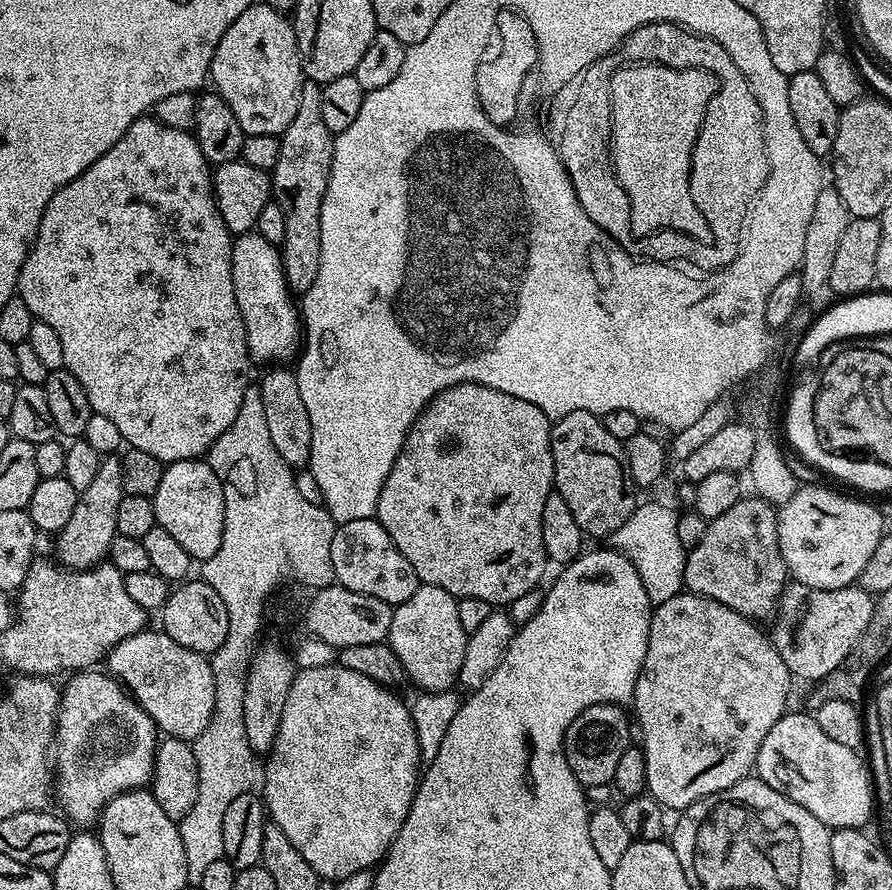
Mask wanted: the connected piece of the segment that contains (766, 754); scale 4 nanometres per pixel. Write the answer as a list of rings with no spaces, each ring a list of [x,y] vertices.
[[[785,711],[784,716],[770,726],[770,734],[762,738],[755,775],[764,780],[766,786],[774,786],[774,790],[810,810],[829,830],[863,829],[872,816],[872,780],[867,766],[860,761],[861,753],[834,742],[834,738],[818,727],[815,715],[792,711]]]

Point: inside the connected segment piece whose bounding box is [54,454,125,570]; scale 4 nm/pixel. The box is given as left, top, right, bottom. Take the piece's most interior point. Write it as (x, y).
(85, 541)

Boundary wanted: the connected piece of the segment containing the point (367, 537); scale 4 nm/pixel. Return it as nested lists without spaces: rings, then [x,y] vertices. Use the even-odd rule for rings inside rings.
[[[376,519],[355,520],[337,527],[334,542],[330,542],[330,559],[334,562],[335,583],[358,594],[370,594],[393,606],[406,602],[410,594],[420,587],[420,579],[414,574],[414,566],[402,558],[402,550],[394,546],[390,534]]]

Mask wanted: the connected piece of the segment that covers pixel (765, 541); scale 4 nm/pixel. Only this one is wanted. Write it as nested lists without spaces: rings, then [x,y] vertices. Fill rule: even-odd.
[[[752,494],[741,498],[726,514],[707,521],[705,534],[684,558],[684,588],[722,602],[753,622],[775,617],[780,596],[790,583],[788,567],[778,550],[777,509]]]

